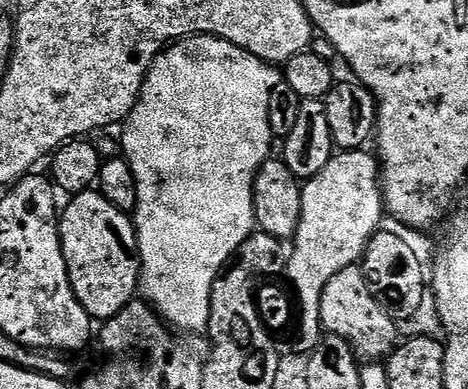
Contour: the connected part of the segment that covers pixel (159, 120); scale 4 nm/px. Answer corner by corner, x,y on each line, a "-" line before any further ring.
203,35
186,37
179,43
169,45
163,53
156,56
156,62
144,77
144,86
140,96
136,99
136,106
132,108
132,112
123,122
122,156
130,163
130,171
134,171
138,191
134,224
136,238
140,244
139,288
142,290
143,300
147,301
173,330
183,331
185,334
203,334
207,330
210,319
210,291
221,273
225,272
226,266
233,260
231,257
236,252
238,254
241,252
244,242
253,236
252,229
254,233
257,228
254,211
254,179
264,162
269,160
271,153
268,152
271,151
272,144
274,144
270,131
270,91
274,91
274,87
281,79
281,70
275,64
250,55
242,47
229,41
223,41
221,37

